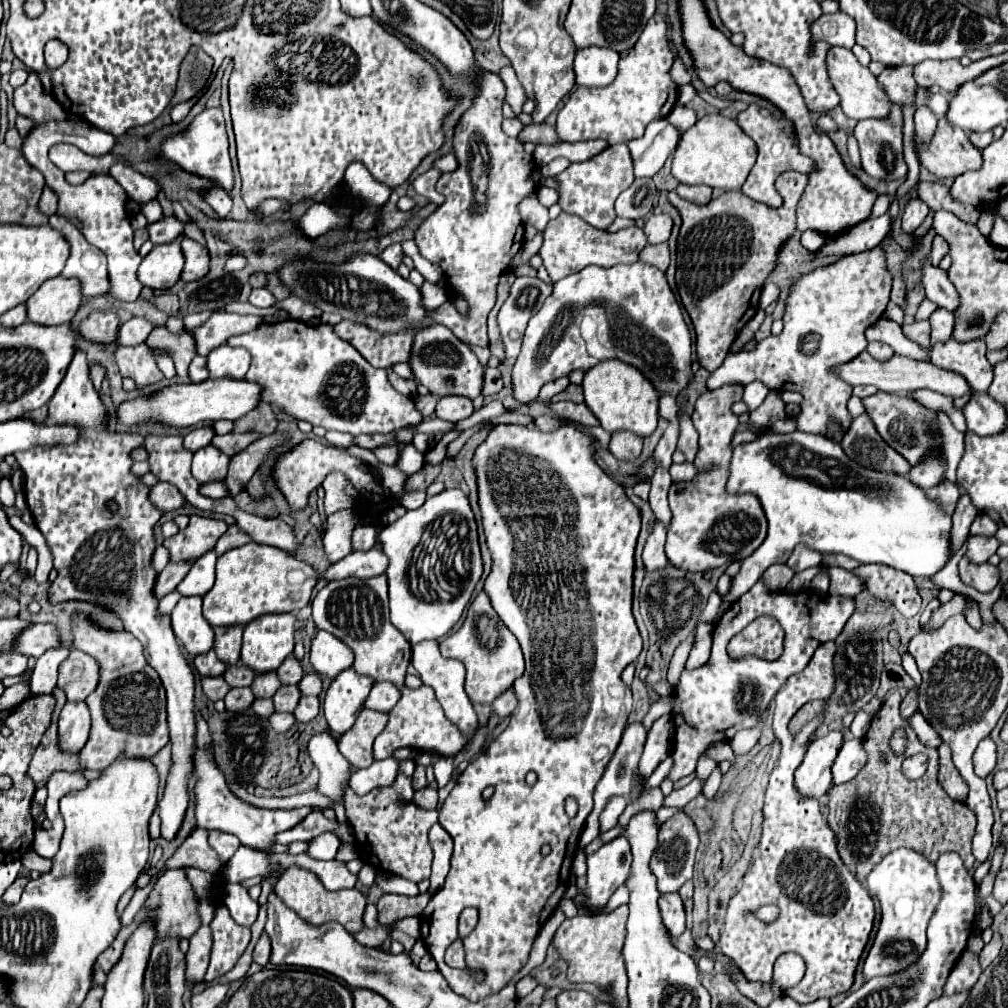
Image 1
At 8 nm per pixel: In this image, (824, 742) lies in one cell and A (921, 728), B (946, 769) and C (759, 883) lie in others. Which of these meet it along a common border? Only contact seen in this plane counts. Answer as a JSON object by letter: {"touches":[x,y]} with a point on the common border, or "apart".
{"A":"apart","B":"apart","C":{"touches":[797,769]}}

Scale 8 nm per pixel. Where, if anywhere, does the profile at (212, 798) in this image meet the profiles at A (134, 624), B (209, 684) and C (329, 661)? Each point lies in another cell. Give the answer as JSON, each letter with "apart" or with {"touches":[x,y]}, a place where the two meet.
{"A":{"touches":[193,761]},"B":"apart","C":"apart"}

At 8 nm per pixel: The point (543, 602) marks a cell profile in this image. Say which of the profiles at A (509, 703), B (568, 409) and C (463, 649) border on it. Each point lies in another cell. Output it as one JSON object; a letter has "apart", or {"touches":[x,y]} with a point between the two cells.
{"A":{"touches":[516,700]},"B":{"touches":[572,423]},"C":{"touches":[511,632]}}

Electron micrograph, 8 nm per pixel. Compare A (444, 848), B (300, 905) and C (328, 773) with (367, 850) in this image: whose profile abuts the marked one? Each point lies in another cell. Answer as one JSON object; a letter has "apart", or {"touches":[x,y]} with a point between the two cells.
{"A":{"touches":[431,848]},"B":"apart","C":{"touches":[344,792]}}

